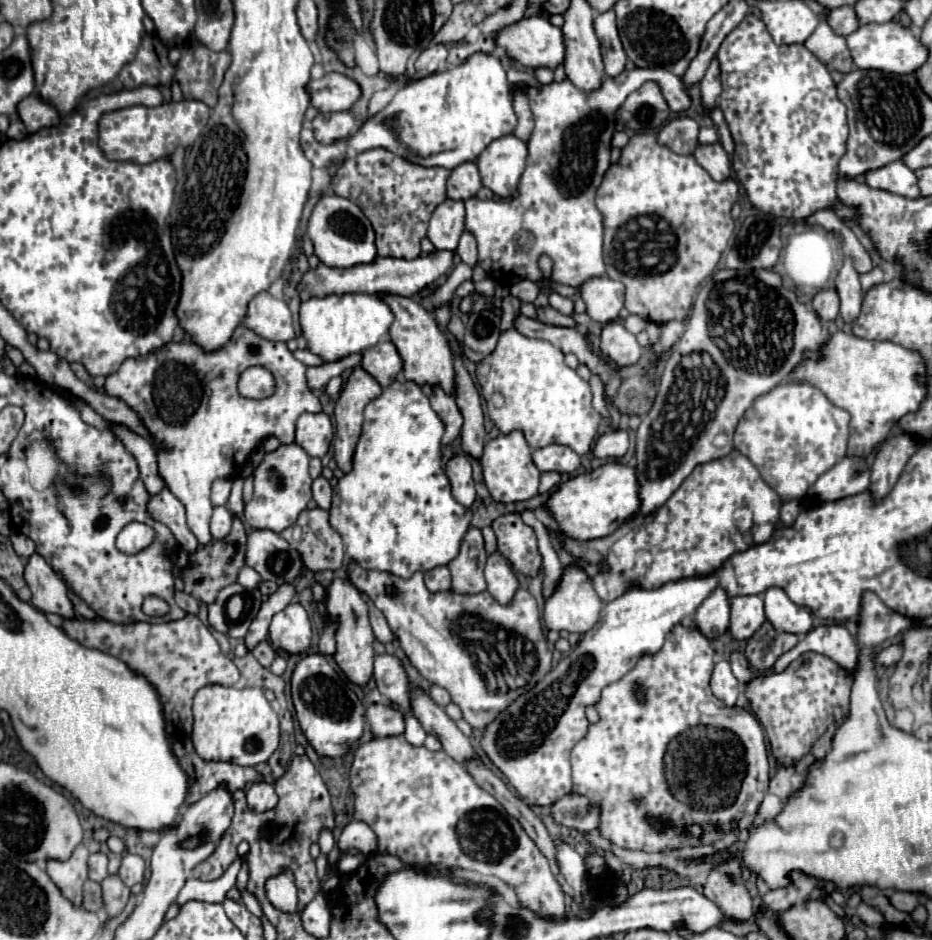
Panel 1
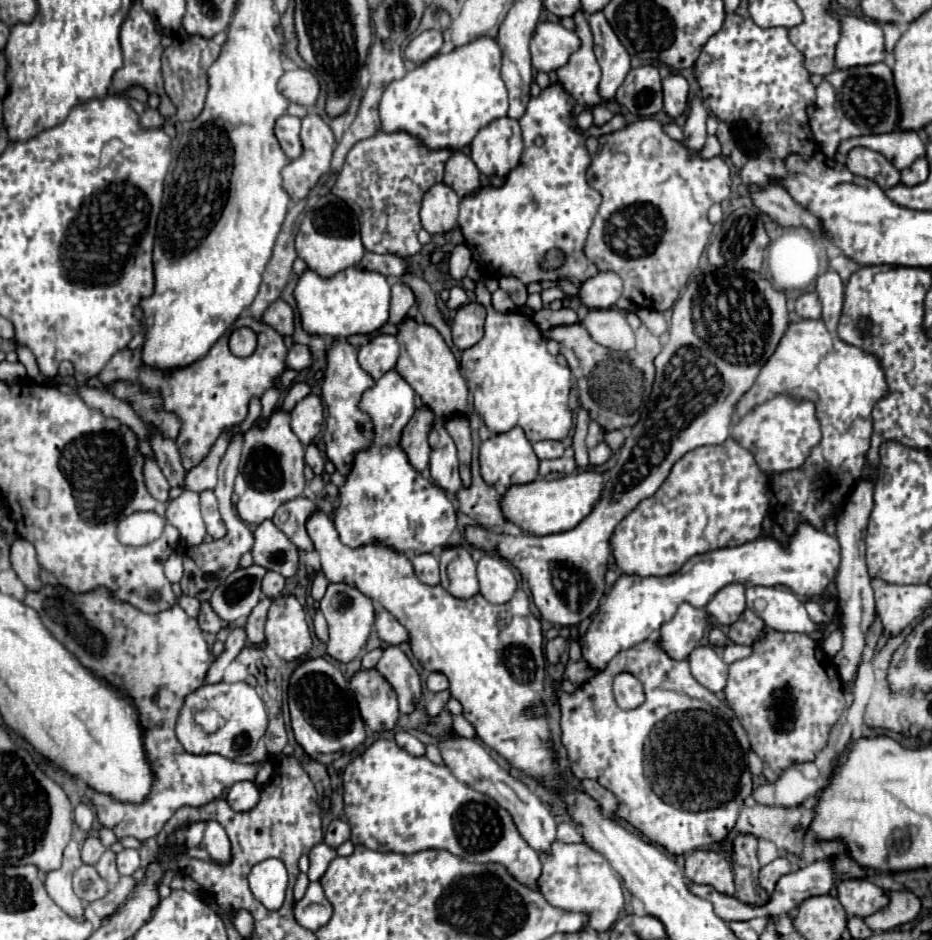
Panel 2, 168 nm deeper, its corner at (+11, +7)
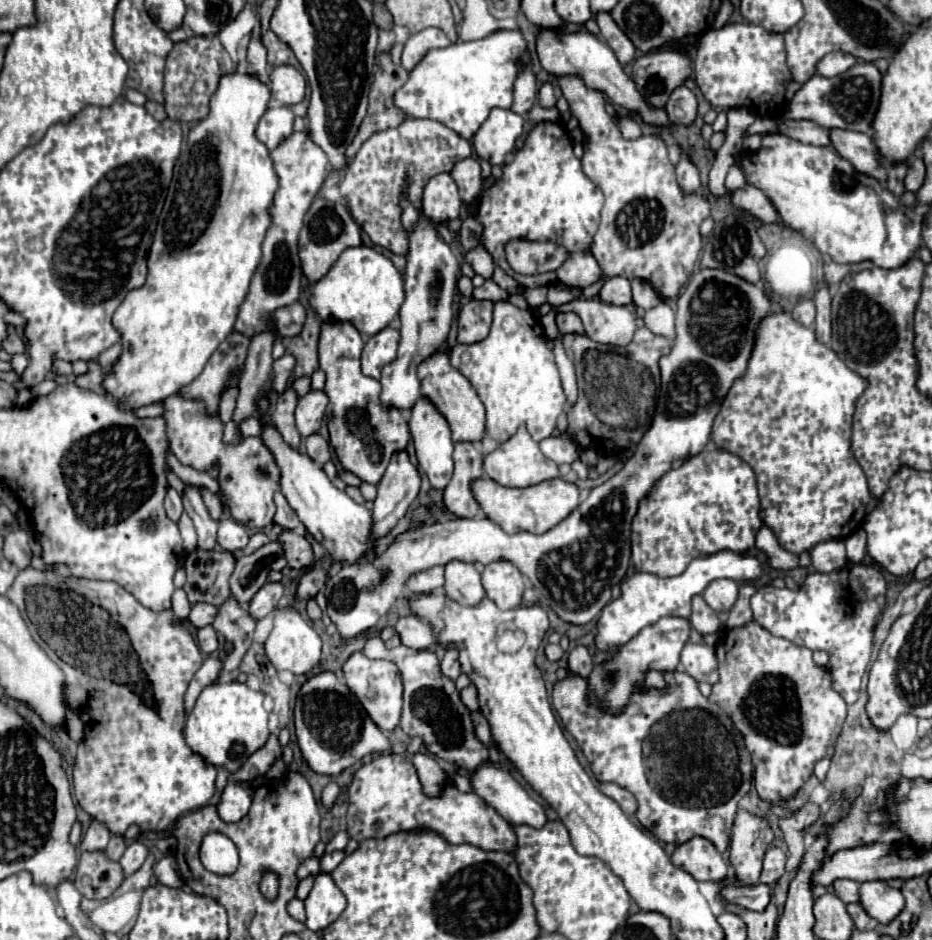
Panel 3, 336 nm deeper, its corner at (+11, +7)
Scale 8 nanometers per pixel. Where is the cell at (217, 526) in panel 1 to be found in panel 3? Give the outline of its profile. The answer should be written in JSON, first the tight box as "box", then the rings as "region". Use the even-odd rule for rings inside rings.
{"box":[217,518,249,552],"region":[[[221,518],[217,522],[217,544],[223,550],[229,552],[239,552],[247,546],[249,542],[249,532],[245,530],[243,524],[237,524],[233,518]]]}

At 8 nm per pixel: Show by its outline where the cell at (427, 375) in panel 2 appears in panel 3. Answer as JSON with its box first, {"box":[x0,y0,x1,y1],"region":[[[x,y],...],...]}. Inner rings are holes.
{"box":[417,352,485,442],"region":[[[435,352],[435,356],[429,356],[427,360],[423,360],[423,364],[419,364],[417,372],[421,380],[421,396],[427,396],[427,400],[431,400],[431,404],[435,404],[435,408],[445,416],[453,434],[453,442],[481,440],[485,432],[483,402],[479,400],[479,394],[475,392],[471,382],[457,368],[451,366],[449,356]]]}

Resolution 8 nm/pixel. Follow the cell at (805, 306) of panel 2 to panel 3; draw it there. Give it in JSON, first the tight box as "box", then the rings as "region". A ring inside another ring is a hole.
{"box":[793,300,815,326],"region":[[[801,300],[795,308],[793,308],[793,318],[805,326],[813,326],[815,322],[815,302],[813,300]]]}

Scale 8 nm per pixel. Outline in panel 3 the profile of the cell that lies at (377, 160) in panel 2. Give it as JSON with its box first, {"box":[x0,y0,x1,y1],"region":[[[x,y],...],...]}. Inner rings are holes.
{"box":[339,118,471,254],"region":[[[407,118],[399,128],[375,132],[349,162],[339,192],[347,198],[357,224],[375,246],[387,248],[393,254],[407,254],[407,230],[399,220],[399,196],[407,188],[407,198],[415,208],[421,208],[421,194],[429,178],[449,172],[455,162],[471,156],[471,142],[445,128],[435,120]]]}

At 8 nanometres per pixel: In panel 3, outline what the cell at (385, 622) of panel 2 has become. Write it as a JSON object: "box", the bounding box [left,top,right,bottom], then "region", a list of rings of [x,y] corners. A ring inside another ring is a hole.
{"box":[395,616,433,650],"region":[[[403,616],[395,622],[395,634],[399,636],[403,646],[423,650],[429,644],[433,644],[433,632],[427,622],[415,618],[415,616]]]}

